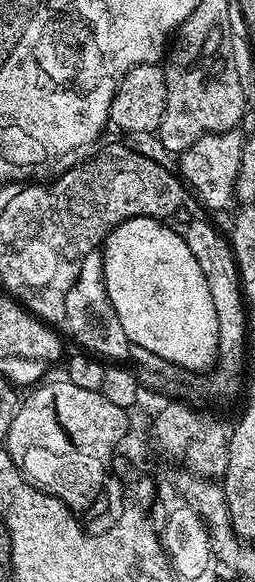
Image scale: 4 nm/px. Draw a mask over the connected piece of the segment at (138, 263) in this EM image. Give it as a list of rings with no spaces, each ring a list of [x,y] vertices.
[[[139,215],[114,228],[102,244],[104,284],[124,336],[132,347],[150,349],[152,355],[162,357],[182,370],[211,371],[219,353],[219,333],[210,286],[179,230],[168,225],[151,215]]]

